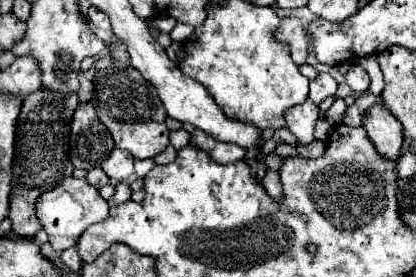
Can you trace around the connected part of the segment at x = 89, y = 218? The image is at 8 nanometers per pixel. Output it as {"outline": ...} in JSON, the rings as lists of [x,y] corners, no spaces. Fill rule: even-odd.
{"outline":[[[66,177],[56,189],[46,191],[42,197],[38,197],[36,215],[38,215],[38,221],[42,223],[44,231],[48,233],[50,245],[56,251],[58,249],[64,251],[78,243],[78,237],[84,233],[86,227],[100,223],[108,217],[108,203],[102,199],[98,189],[94,189],[86,179]]]}

